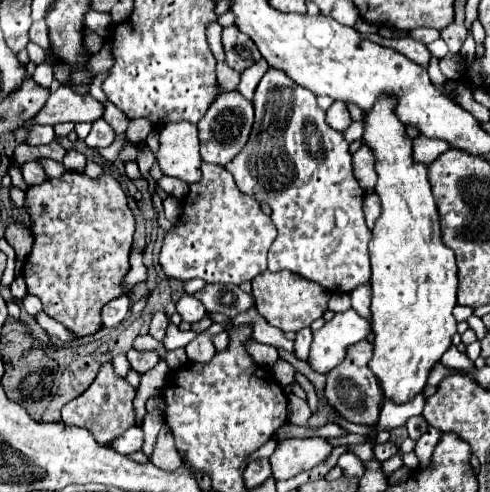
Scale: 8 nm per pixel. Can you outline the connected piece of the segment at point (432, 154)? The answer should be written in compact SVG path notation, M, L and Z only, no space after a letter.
M417 136L413 140L413 158L415 162L423 162L423 164L431 164L433 160L437 160L437 156L441 156L447 150L445 142L437 142L437 140L429 140L425 136Z

